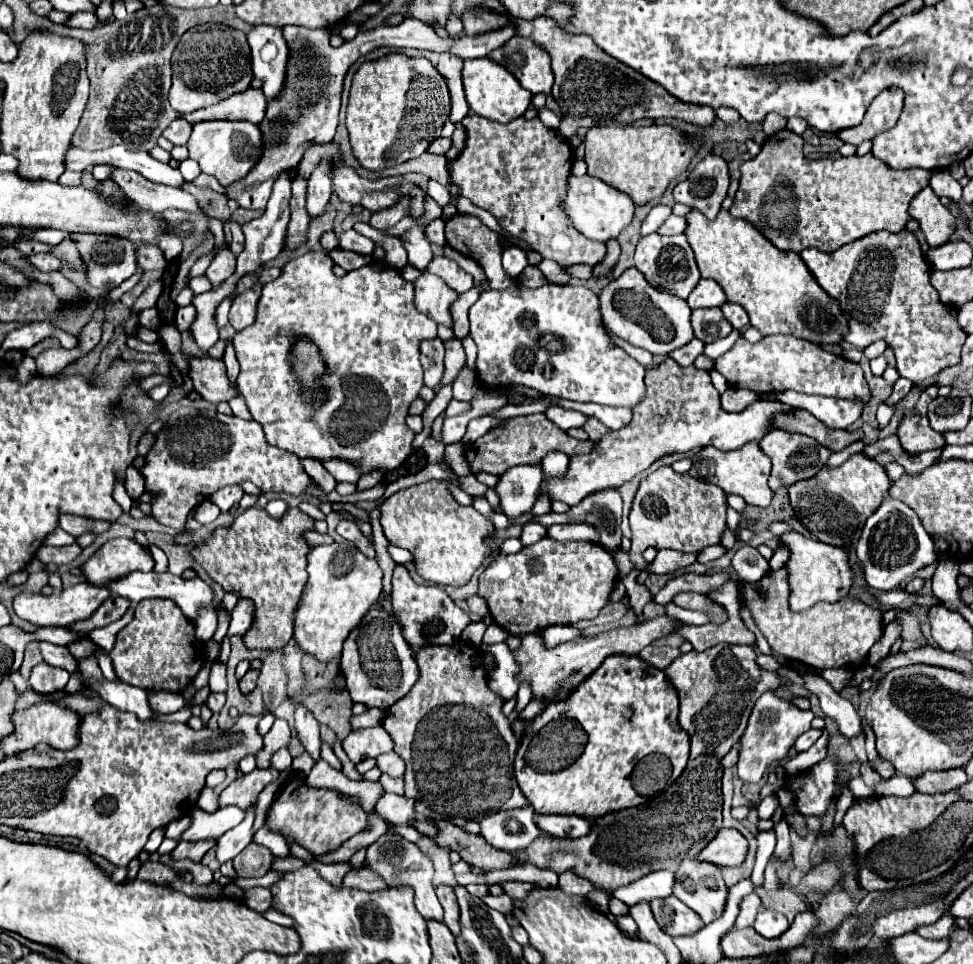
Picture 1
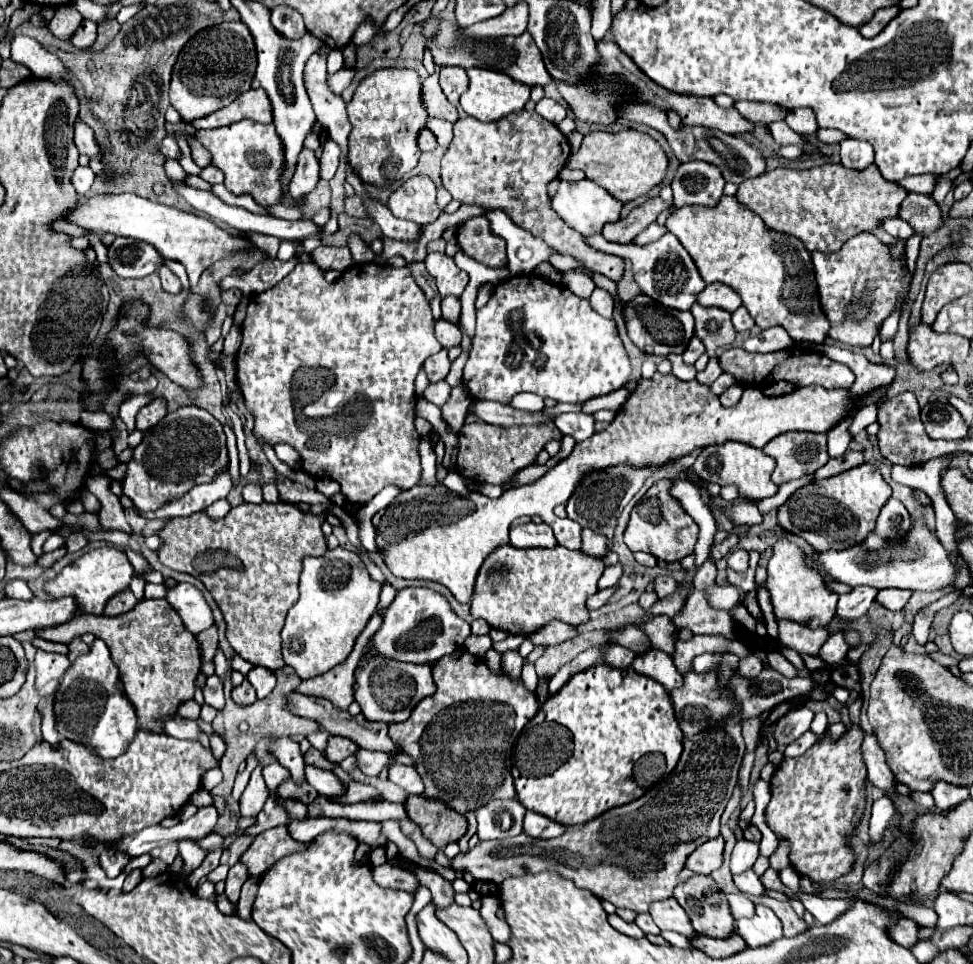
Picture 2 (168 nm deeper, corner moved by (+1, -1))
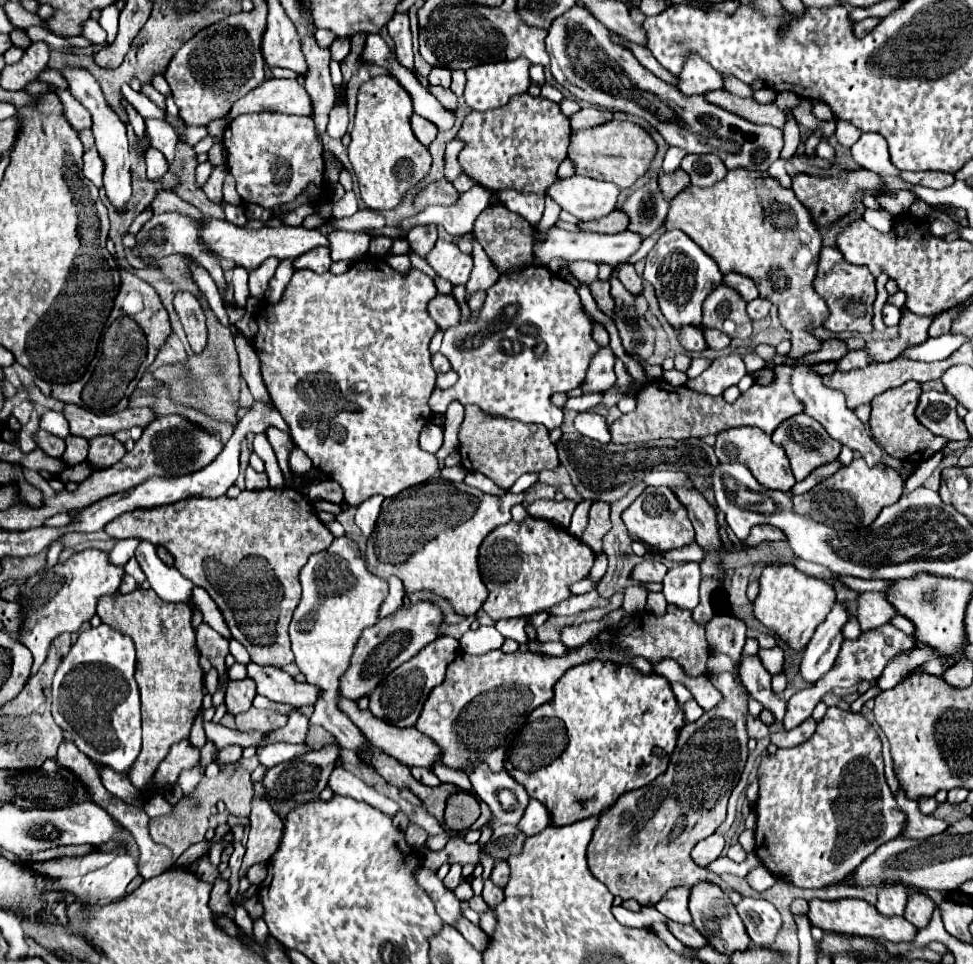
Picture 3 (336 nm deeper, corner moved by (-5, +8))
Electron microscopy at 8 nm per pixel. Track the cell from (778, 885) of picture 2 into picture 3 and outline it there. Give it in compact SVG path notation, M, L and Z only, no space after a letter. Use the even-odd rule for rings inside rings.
M813 899L809 903L809 923L811 927L819 927L821 931L833 931L833 933L855 933L863 937L877 937L877 939L887 939L887 941L911 941L917 933L917 927L907 923L903 917L881 917L877 909L865 901L857 899L843 899L843 901L819 901Z

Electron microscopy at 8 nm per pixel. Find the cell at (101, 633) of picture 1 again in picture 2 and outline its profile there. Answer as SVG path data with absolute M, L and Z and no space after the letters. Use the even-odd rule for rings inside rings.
M95 638L89 654L79 656L65 672L55 694L55 716L61 738L91 746L101 758L115 758L127 750L137 732L137 714L121 696L119 670L101 638Z

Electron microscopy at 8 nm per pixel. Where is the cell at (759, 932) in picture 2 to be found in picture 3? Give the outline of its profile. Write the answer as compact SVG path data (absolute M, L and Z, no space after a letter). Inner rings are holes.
M743 897L735 909L755 947L765 947L775 941L775 935L781 929L781 915L769 901Z

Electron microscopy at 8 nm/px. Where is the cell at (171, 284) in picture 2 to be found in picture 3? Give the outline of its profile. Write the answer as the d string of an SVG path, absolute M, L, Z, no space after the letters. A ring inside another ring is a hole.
M177 291L175 299L173 299L173 307L183 323L183 329L187 333L193 353L199 355L207 345L208 330L205 325L205 313L203 313L197 297L189 291Z

